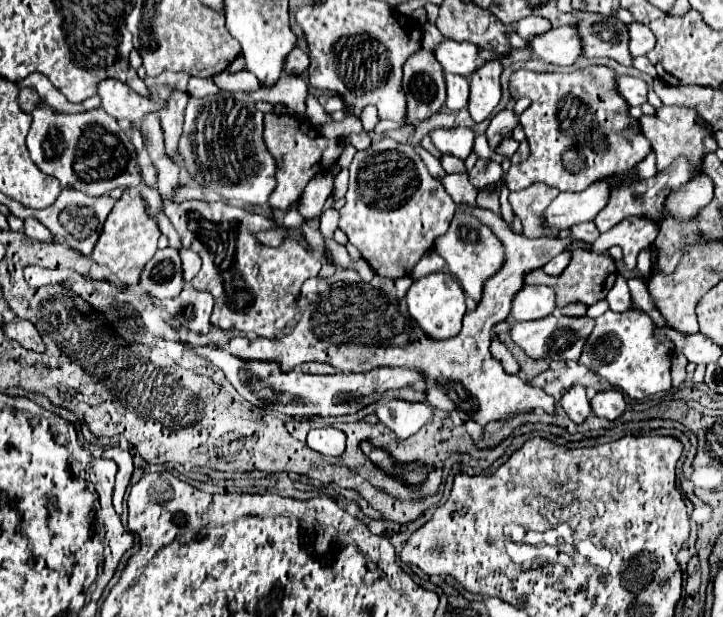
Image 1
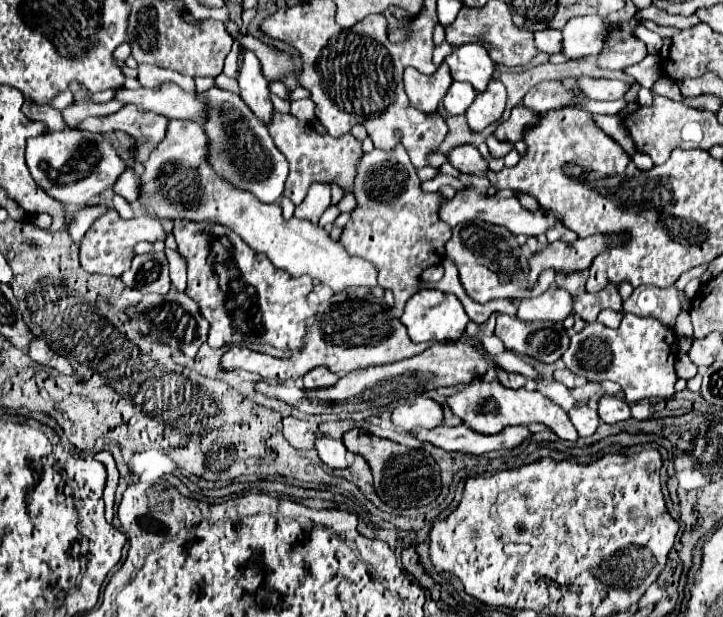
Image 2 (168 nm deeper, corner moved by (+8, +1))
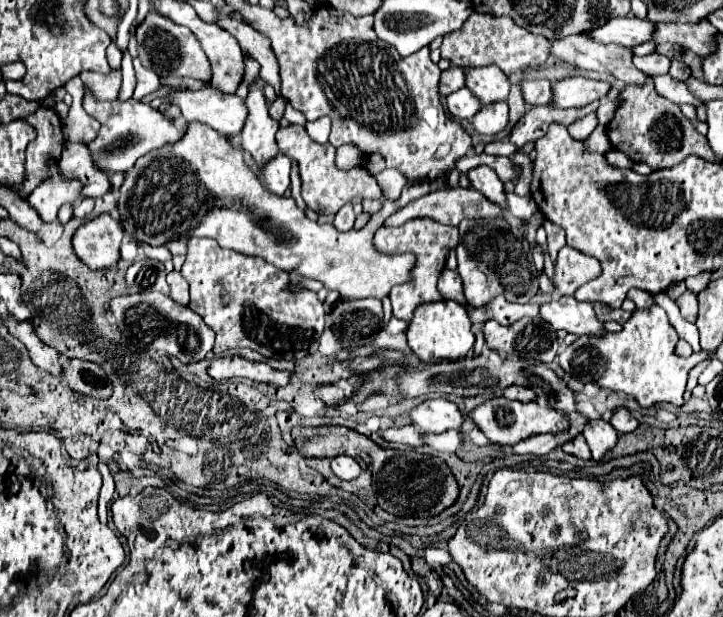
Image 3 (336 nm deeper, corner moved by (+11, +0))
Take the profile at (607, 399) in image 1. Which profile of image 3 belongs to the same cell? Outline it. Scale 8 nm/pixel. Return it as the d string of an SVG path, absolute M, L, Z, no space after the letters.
M618 407L618 409L614 409L614 413L612 413L610 425L612 425L618 433L628 433L628 431L634 431L634 429L638 427L638 419L636 419L626 407Z

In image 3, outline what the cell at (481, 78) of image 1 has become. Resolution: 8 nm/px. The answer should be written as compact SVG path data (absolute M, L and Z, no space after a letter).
M504 101L482 105L480 111L472 117L472 125L480 135L500 133L508 125L508 105Z

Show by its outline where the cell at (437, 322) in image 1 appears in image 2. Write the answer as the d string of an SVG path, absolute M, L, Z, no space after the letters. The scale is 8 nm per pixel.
M425 288L407 302L401 322L413 342L457 342L469 324L469 316L465 314L463 304L455 294Z

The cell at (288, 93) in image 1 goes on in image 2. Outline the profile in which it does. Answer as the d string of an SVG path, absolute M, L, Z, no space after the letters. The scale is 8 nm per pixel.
M220 74L215 79L215 86L236 94L239 94L240 92L240 88L239 88L237 80L235 78L229 78L223 74Z

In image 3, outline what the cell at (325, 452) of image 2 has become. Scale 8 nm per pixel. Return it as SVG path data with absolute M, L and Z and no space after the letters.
M338 455L338 457L332 457L330 459L330 467L332 471L340 477L340 479L356 479L360 475L360 465L348 457L348 455Z

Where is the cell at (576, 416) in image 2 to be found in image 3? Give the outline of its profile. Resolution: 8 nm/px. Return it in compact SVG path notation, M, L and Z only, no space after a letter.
M590 419L586 425L584 425L584 431L582 431L590 451L592 451L592 459L600 461L608 449L612 449L612 445L616 445L616 429L602 421L602 419Z

